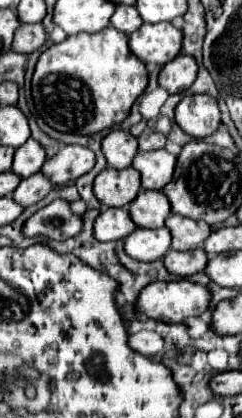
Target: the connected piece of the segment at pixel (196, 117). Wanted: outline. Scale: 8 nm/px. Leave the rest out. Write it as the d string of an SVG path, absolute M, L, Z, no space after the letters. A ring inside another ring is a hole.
M209 94L183 96L179 106L175 106L175 122L193 138L205 138L213 134L221 124L217 100Z

